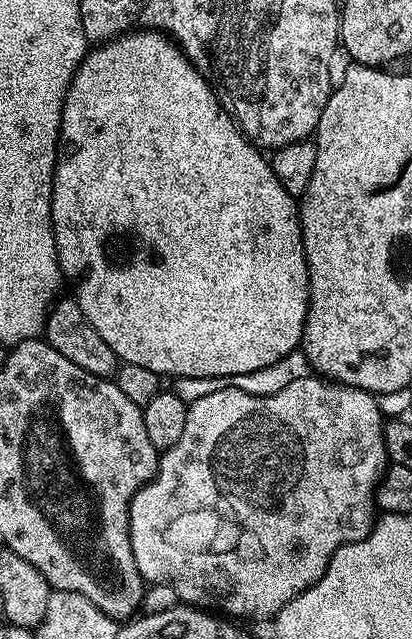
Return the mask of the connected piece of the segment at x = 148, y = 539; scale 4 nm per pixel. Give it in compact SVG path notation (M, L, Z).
M308 376L301 380L293 380L281 388L281 392L273 392L265 396L257 396L249 392L241 392L234 384L224 385L217 392L209 392L209 396L201 396L201 400L190 403L185 416L185 429L181 432L181 440L173 444L173 448L162 451L159 460L159 471L152 482L146 482L131 497L129 516L129 540L133 560L137 564L137 572L141 572L144 583L169 584L173 592L177 592L180 603L208 612L222 612L232 619L267 618L274 619L276 614L289 604L289 600L305 592L325 572L333 552L350 542L365 537L375 525L377 507L375 505L375 487L384 470L389 465L385 440L383 439L384 414L379 410L376 395L365 390L356 390L353 386L334 384L317 376Z

